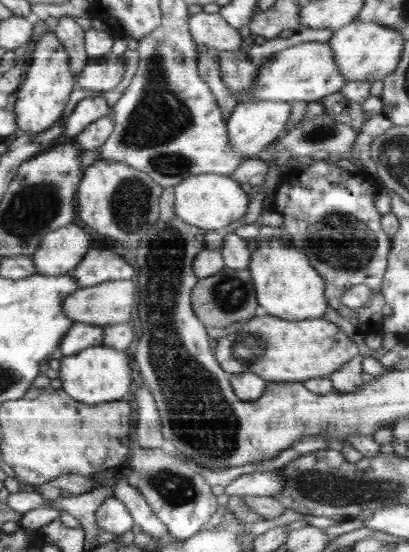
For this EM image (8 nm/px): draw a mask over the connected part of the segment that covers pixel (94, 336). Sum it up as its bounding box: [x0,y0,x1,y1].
[58,322,103,357]

